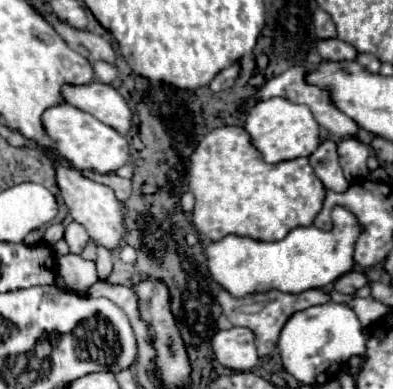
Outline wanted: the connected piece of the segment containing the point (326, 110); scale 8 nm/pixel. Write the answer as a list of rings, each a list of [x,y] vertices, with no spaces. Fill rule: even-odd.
[[[295,66],[295,68],[289,68],[287,72],[283,72],[283,74],[275,76],[275,78],[271,78],[263,88],[259,88],[259,92],[257,92],[255,98],[247,100],[245,108],[247,108],[247,106],[253,106],[253,104],[259,102],[259,100],[267,100],[267,98],[273,98],[273,96],[281,96],[281,98],[285,98],[285,100],[293,100],[295,104],[305,104],[305,106],[313,112],[313,116],[315,116],[315,120],[319,122],[319,126],[323,126],[329,134],[333,134],[333,136],[337,136],[337,138],[357,136],[359,124],[357,124],[353,118],[349,118],[347,114],[343,114],[343,112],[333,104],[329,90],[319,88],[319,86],[315,86],[315,84],[309,84],[309,82],[305,80],[307,72],[309,72],[309,68]]]

